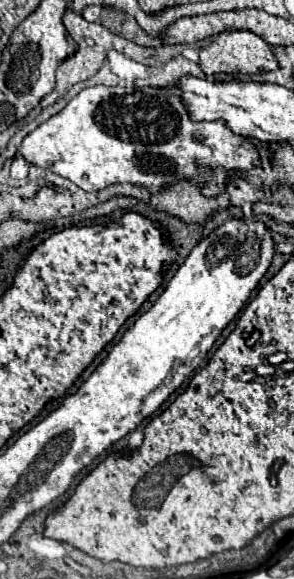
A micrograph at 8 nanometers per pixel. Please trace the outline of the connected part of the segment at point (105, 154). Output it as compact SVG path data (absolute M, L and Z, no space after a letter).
M95 85L83 89L73 97L63 111L53 115L49 121L39 125L29 133L21 147L19 155L37 167L45 167L69 181L73 181L83 191L99 191L115 183L131 183L147 189L151 195L157 195L161 189L169 187L175 181L191 181L201 189L201 195L207 199L217 199L225 191L225 183L235 181L239 175L245 175L253 167L269 167L269 153L263 151L251 139L235 135L227 125L219 121L193 121L179 99L179 89L155 89L155 87L107 87Z

